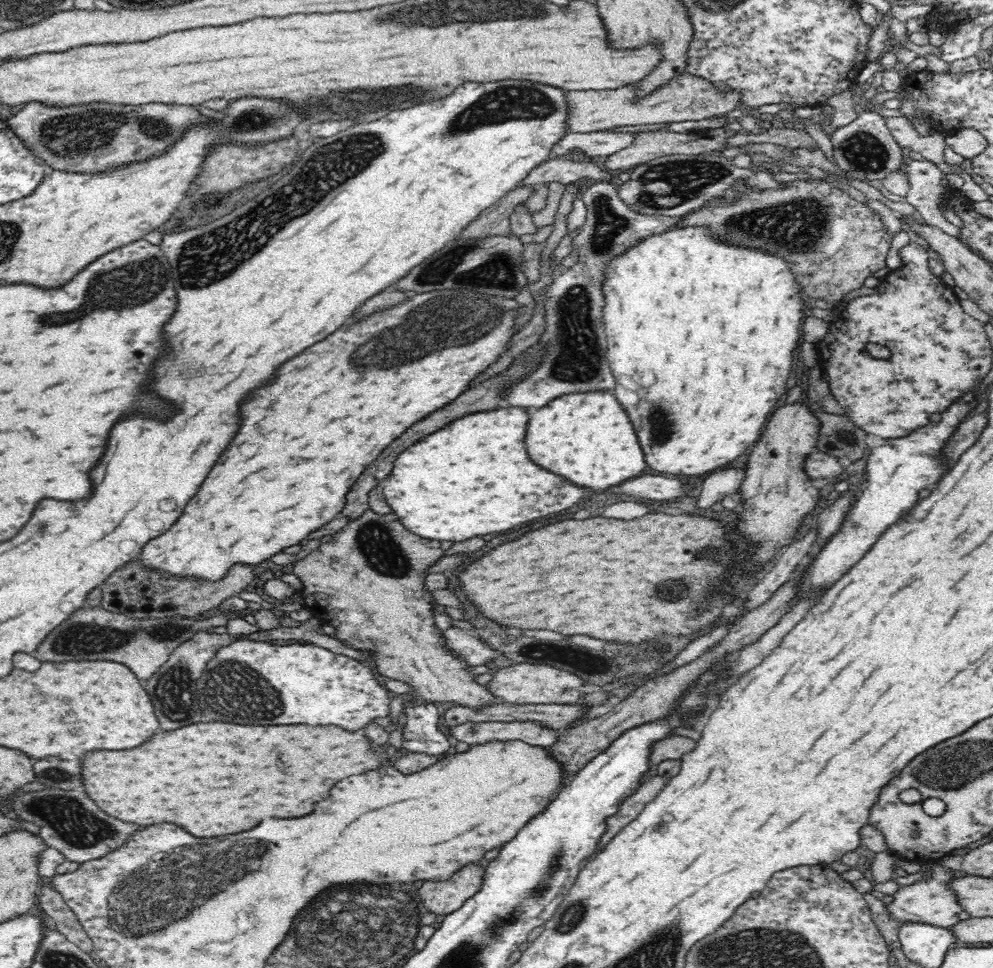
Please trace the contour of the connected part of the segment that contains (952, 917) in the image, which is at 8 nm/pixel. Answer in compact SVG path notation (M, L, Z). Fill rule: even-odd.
M941 864L937 866L931 865L930 868L933 870L932 880L904 886L903 888L899 888L897 892L894 892L892 896L894 900L886 905L886 909L894 921L901 922L902 925L928 924L947 929L961 922L958 919L961 909L948 883L952 880L954 871Z

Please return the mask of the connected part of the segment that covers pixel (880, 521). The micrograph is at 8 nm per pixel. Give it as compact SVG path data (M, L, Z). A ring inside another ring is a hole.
M968 392L959 401L954 401L941 415L937 415L933 421L924 428L916 429L907 437L886 439L885 444L871 448L867 456L866 478L862 480L862 488L852 508L844 521L844 528L822 548L822 552L814 558L812 566L808 568L808 574L804 582L799 584L798 596L810 594L816 588L832 586L836 580L840 580L850 566L854 566L876 542L876 538L894 524L904 512L908 512L914 502L918 502L918 492L928 488L930 484L936 484L944 472L948 472L940 464L940 446L948 440L948 436L954 434L962 418L976 406L976 398L972 392Z

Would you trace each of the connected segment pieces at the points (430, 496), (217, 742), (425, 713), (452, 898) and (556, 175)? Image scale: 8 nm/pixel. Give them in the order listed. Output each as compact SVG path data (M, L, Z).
M496 408L486 414L466 414L464 418L458 418L442 430L430 434L428 438L418 440L396 458L394 470L384 482L383 492L388 504L410 532L422 538L460 542L472 536L504 532L526 524L528 520L566 510L582 496L592 494L590 488L580 488L570 480L536 466L530 460L524 446L526 426L528 414L524 408Z
M200 722L200 724L190 724L172 732L160 732L154 734L148 742L136 746L134 750L100 750L100 752L88 752L84 754L82 760L84 766L84 788L88 796L110 816L120 818L124 822L134 822L140 826L150 826L150 824L160 824L160 822L172 822L188 830L190 834L200 836L220 836L220 834L236 834L244 832L250 828L256 828L266 816L270 818L300 818L304 814L310 814L314 810L314 804L320 800L326 800L330 796L332 786L352 774L364 774L370 770L376 770L382 766L380 754L372 750L368 738L358 730L358 732L348 732L340 726L238 726L238 724L226 724L226 722Z
M435 703L410 704L404 707L407 724L404 727L403 747L409 752L424 753L442 758L450 750L447 735L438 730L442 715Z
M478 863L468 864L444 881L424 882L418 889L423 910L448 915L459 910L464 902L476 896L484 886L486 868Z
M572 150L568 154L556 154L537 166L523 180L523 184L561 182L563 185L574 183L581 178L594 181L606 180L617 184L614 173L600 169L591 157L581 150Z

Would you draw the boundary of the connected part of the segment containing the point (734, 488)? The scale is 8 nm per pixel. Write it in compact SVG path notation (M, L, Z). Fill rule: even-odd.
M726 468L722 472L707 474L698 482L702 486L697 505L700 508L710 508L714 502L722 500L724 496L735 494L740 490L746 472L742 468Z

